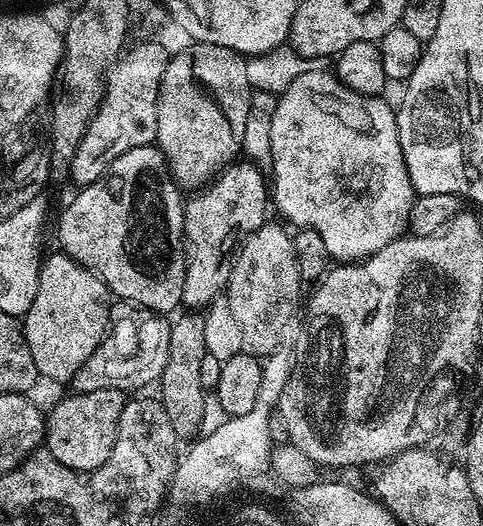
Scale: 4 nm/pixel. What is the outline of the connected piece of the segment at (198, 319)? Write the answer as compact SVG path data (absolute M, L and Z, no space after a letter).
M199 311L183 312L174 318L176 321L170 322L169 359L165 359L165 371L159 376L157 382L160 393L158 396L165 407L165 415L169 415L169 423L173 423L173 431L176 438L179 439L191 436L194 438L200 432L208 396L201 383L201 359L205 359L207 354L205 345L206 319L204 314Z

